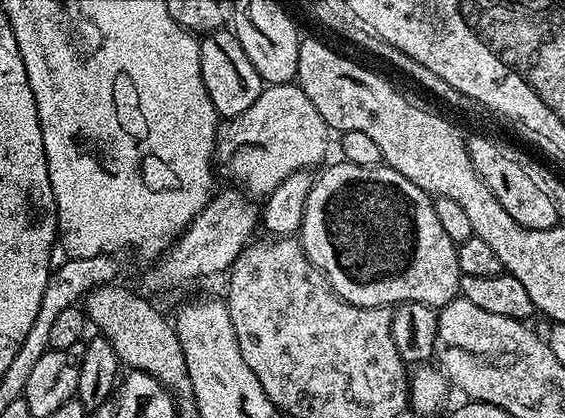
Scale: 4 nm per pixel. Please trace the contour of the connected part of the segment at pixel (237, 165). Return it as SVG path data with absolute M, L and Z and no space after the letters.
M297 83L271 84L264 88L249 110L225 119L217 127L215 159L219 163L220 160L224 163L224 172L232 179L229 181L239 185L249 197L266 198L286 178L290 178L296 172L311 169L311 164L318 163L327 154L328 135L328 124Z

